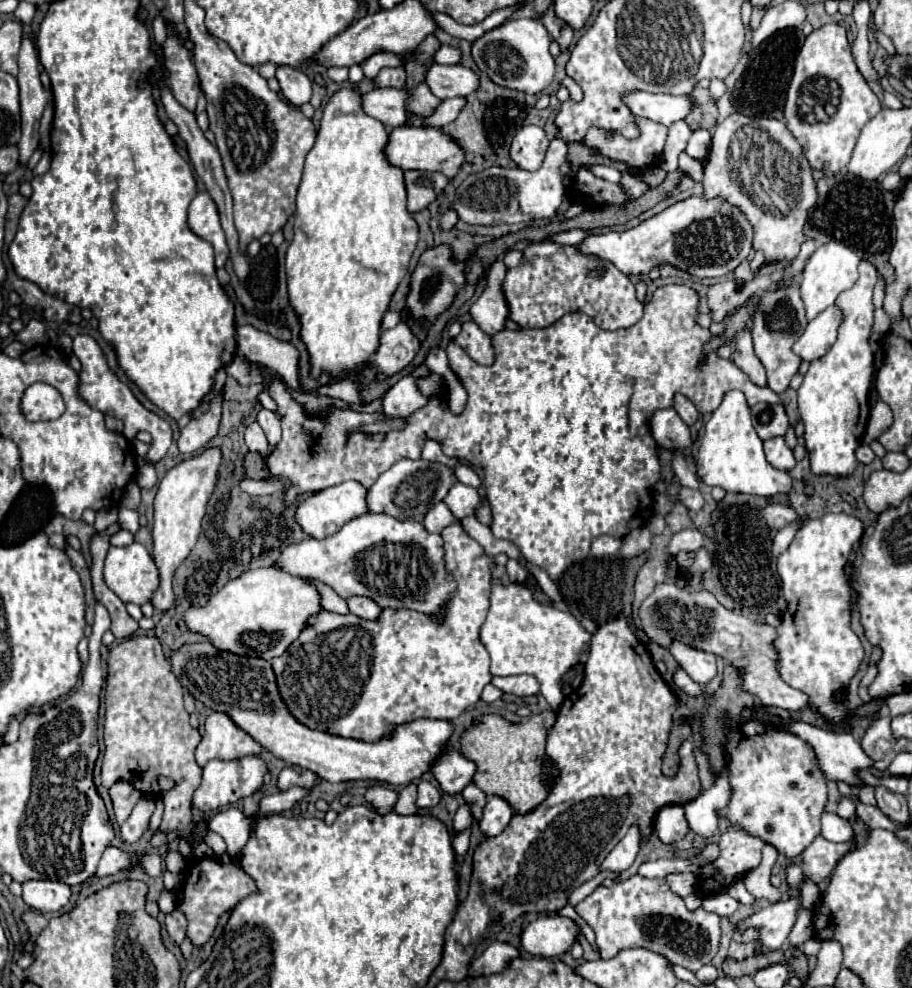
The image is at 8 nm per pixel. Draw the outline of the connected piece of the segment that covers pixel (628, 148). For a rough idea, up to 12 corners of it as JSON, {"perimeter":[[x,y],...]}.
{"perimeter":[[635,117],[637,139],[589,127],[581,143],[635,175],[659,165],[667,127]]}

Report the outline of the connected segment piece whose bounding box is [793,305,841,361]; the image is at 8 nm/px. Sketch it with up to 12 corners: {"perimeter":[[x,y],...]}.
{"perimeter":[[827,307],[793,345],[803,361],[823,357],[837,339],[841,311]]}

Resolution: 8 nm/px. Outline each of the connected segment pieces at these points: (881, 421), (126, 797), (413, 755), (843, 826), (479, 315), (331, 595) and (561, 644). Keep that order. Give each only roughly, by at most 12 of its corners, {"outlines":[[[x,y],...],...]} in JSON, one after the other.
{"outlines":[[[889,405],[871,409],[863,443],[871,443],[893,423]],[[127,781],[109,789],[117,823],[121,825],[143,797]],[[205,641],[173,651],[181,685],[275,757],[331,783],[409,785],[449,747],[417,719],[377,743],[313,731],[269,661]],[[835,813],[821,817],[821,835],[827,841],[843,843],[855,837],[849,821]],[[495,261],[471,317],[493,337],[505,329],[505,265]],[[309,581],[321,607],[345,615],[347,603],[325,583]],[[493,579],[491,675],[535,675],[557,711],[591,633]]]}

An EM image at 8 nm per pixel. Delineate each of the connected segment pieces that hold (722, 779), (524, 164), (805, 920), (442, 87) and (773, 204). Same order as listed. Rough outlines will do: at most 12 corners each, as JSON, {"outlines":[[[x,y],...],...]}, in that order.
{"outlines":[[[725,766],[709,791],[683,805],[689,829],[719,831],[717,809],[729,803]],[[527,125],[511,143],[511,159],[535,171],[543,163],[549,139]],[[801,907],[789,935],[793,947],[813,937],[813,911]],[[463,65],[427,69],[425,83],[441,97],[467,97],[479,75]],[[729,115],[703,167],[705,197],[753,223],[765,261],[791,261],[817,201],[777,119]]]}

